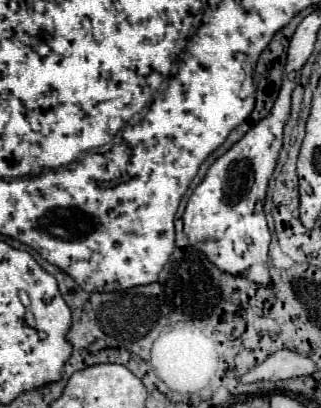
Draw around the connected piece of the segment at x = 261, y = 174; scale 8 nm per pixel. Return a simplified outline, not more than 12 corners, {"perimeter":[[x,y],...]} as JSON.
{"perimeter":[[297,80],[183,213],[217,269],[269,283],[263,201]]}

